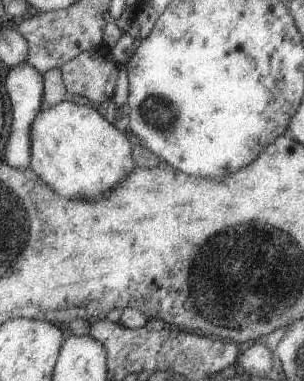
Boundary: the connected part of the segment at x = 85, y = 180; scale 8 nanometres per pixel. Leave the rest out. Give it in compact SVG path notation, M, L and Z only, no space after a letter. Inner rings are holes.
M63 100L34 117L31 168L58 194L71 199L93 199L109 193L135 168L133 148L123 128L108 122L101 109Z

